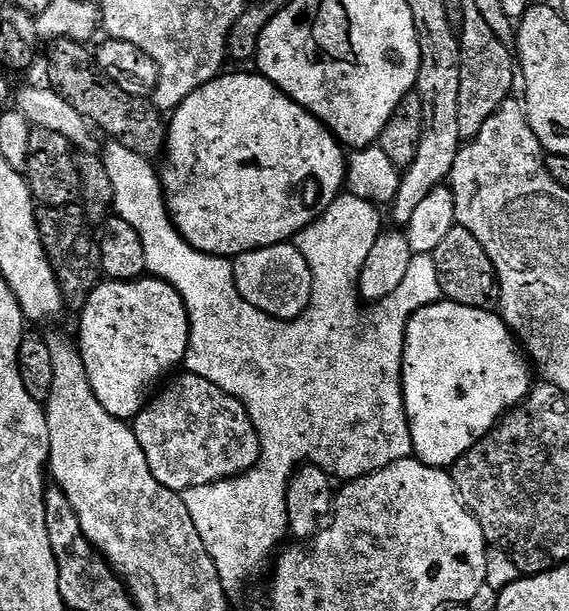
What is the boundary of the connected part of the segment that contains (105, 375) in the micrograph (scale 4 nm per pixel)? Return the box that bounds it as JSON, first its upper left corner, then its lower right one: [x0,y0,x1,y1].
[79,276,189,420]

